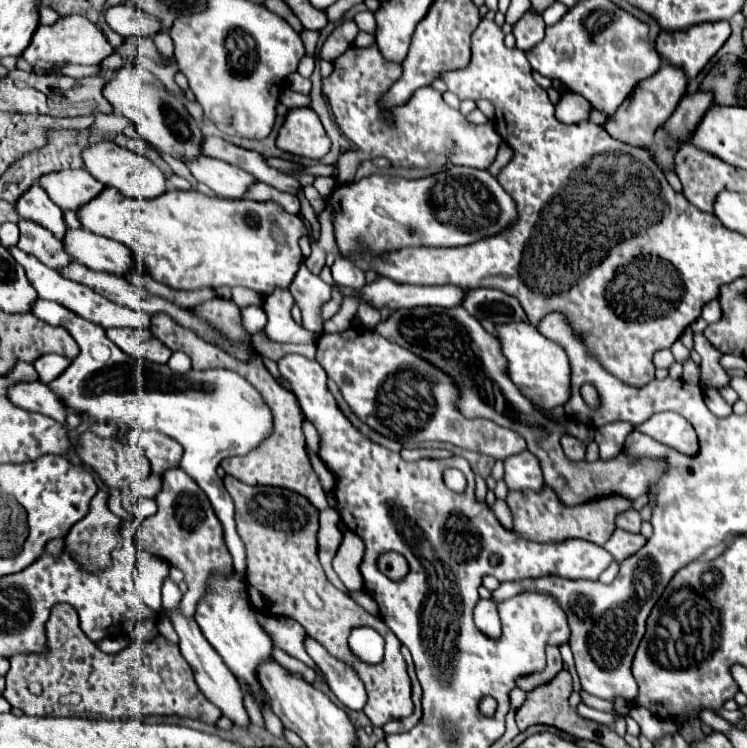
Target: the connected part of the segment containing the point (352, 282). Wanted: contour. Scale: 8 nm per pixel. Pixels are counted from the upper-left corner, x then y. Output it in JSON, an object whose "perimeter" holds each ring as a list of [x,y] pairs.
{"perimeter":[[[342,255],[336,257],[336,261],[332,265],[332,277],[338,285],[350,287],[350,289],[362,289],[366,285],[364,271],[358,269],[350,259],[346,259]]]}

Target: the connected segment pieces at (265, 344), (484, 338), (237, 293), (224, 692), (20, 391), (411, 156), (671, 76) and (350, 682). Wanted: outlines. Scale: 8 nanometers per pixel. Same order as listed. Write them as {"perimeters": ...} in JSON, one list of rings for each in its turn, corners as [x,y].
{"perimeters":[[[[262,331],[254,335],[254,347],[270,361],[280,361],[288,353],[306,353],[306,345],[278,345],[276,341],[262,341]]],[[[464,307],[396,309],[374,329],[388,341],[424,357],[426,361],[448,373],[462,391],[458,407],[466,417],[486,417],[502,427],[520,433],[526,439],[528,449],[540,459],[544,481],[558,493],[558,497],[562,497],[562,503],[566,505],[578,505],[594,497],[612,493],[624,495],[634,501],[644,495],[646,489],[650,489],[650,483],[658,481],[658,477],[666,473],[666,465],[662,465],[662,461],[634,461],[634,457],[626,457],[626,453],[620,453],[616,459],[608,459],[602,463],[570,461],[560,449],[560,437],[571,435],[587,444],[594,440],[594,431],[572,419],[566,419],[566,423],[556,423],[554,419],[538,411],[506,375],[506,359],[500,351],[498,339],[490,335],[480,325],[480,321],[472,317]]],[[[242,287],[232,289],[232,299],[234,299],[234,303],[240,309],[244,309],[244,305],[258,305],[258,307],[262,307],[262,301],[264,301],[262,295],[258,295],[258,293],[250,291],[250,289],[242,289]]],[[[168,577],[168,579],[164,581],[164,585],[162,585],[162,607],[172,611],[172,625],[174,625],[174,629],[176,629],[178,637],[180,637],[178,647],[180,647],[184,659],[190,663],[190,667],[192,667],[192,671],[194,671],[194,679],[196,679],[196,683],[200,685],[200,691],[204,693],[204,697],[206,697],[210,703],[214,703],[214,705],[222,711],[222,715],[230,717],[230,721],[232,721],[236,727],[240,727],[240,729],[246,731],[248,725],[250,725],[250,717],[248,717],[246,707],[244,707],[244,691],[242,691],[238,679],[232,675],[232,671],[224,665],[224,661],[218,657],[218,653],[214,653],[214,649],[212,649],[212,647],[208,645],[208,641],[202,637],[202,631],[198,629],[198,623],[196,623],[196,621],[190,621],[190,619],[186,619],[186,617],[182,617],[182,615],[176,613],[176,607],[178,607],[180,597],[182,597],[182,593],[178,591],[178,585],[172,583],[172,579]]],[[[20,381],[18,385],[10,385],[8,397],[10,403],[20,409],[48,415],[60,423],[64,423],[66,419],[66,407],[62,405],[62,401],[50,391],[48,385],[40,381]]],[[[350,45],[338,59],[334,59],[334,73],[322,79],[322,93],[326,95],[336,125],[356,145],[354,153],[342,153],[338,157],[338,183],[350,183],[362,161],[386,157],[392,167],[452,167],[466,165],[486,169],[494,159],[502,143],[494,125],[472,125],[466,117],[444,103],[440,91],[432,87],[418,89],[410,101],[400,107],[382,109],[378,103],[384,93],[400,77],[400,63],[390,63],[382,57],[376,45],[354,47]]],[[[662,63],[658,73],[650,75],[650,77],[646,77],[646,81],[638,83],[636,91],[616,109],[616,113],[608,115],[604,129],[610,133],[610,137],[614,137],[622,143],[630,143],[634,147],[648,149],[654,141],[656,129],[674,113],[678,101],[686,93],[686,83],[688,83],[688,79],[682,69]]],[[[306,635],[306,653],[316,661],[320,671],[326,677],[326,683],[334,691],[334,695],[348,707],[348,709],[362,709],[366,705],[366,691],[364,683],[356,675],[352,667],[346,663],[334,659],[318,641],[314,641],[310,635]]]]}

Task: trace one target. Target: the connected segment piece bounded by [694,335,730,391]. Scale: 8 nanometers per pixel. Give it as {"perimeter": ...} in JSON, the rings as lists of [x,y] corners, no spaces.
{"perimeter":[[[694,335],[694,349],[702,357],[702,365],[700,365],[700,387],[704,391],[706,389],[720,391],[722,387],[728,387],[730,385],[730,377],[728,377],[728,373],[718,363],[720,351],[716,351],[706,341],[704,335]]]}

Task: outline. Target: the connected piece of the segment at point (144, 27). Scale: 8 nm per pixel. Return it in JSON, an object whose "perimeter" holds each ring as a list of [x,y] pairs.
{"perimeter":[[[128,3],[108,7],[104,11],[104,21],[112,31],[116,31],[122,37],[138,35],[144,39],[154,37],[160,31],[160,23],[154,17],[138,11],[134,5]]]}

